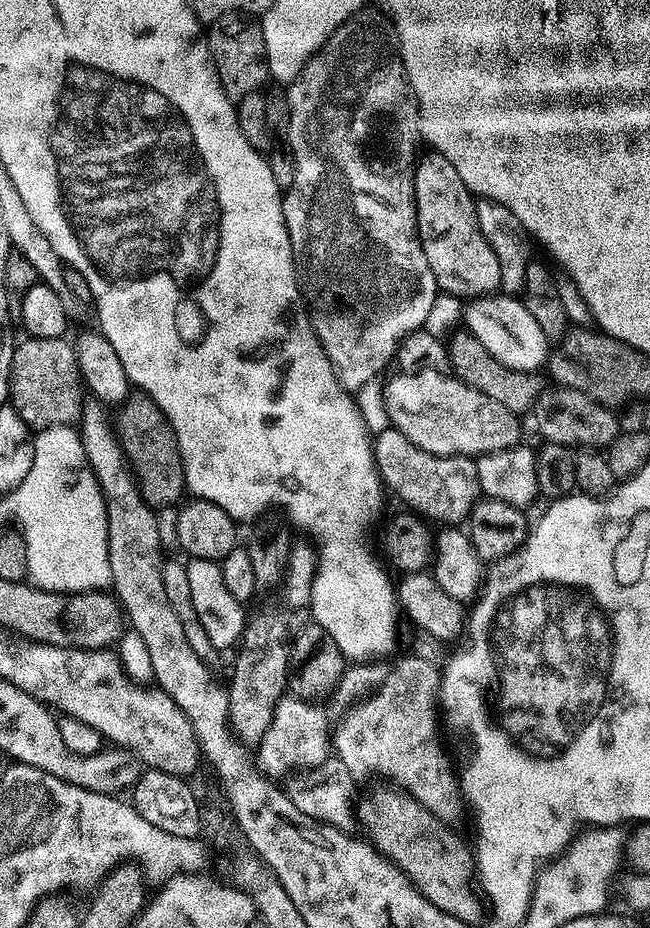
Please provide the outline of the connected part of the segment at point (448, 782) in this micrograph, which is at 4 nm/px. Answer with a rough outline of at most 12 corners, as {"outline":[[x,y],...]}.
{"outline":[[413,654],[347,709],[334,752],[438,819],[462,789],[436,737],[441,675]]}

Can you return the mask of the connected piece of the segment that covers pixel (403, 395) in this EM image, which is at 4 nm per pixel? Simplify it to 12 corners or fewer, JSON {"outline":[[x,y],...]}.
{"outline":[[405,372],[389,425],[430,454],[521,443],[521,417],[455,375]]}

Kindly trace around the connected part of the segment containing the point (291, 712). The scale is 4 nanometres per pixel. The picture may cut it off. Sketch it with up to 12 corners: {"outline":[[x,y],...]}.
{"outline":[[285,695],[260,740],[273,781],[330,758],[319,703]]}

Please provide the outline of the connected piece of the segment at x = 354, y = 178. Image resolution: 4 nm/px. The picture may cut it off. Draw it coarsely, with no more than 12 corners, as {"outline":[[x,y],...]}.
{"outline":[[383,11],[287,85],[284,225],[359,393],[438,289],[420,108]]}

